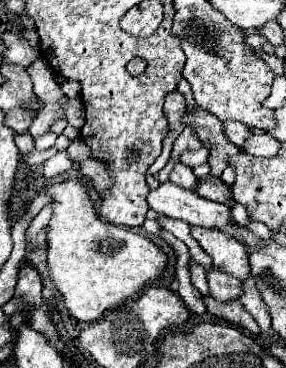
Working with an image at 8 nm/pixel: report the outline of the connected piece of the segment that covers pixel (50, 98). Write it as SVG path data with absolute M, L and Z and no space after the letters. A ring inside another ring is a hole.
M36 59L36 63L28 67L28 73L34 79L34 93L44 101L42 111L38 111L34 123L30 125L30 135L42 137L56 121L64 119L68 97L52 79L52 67L44 59Z

